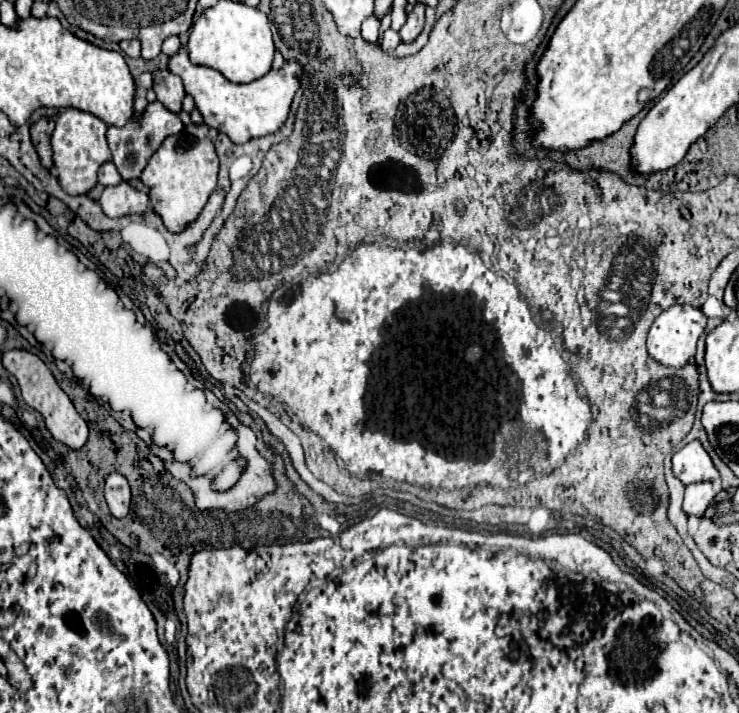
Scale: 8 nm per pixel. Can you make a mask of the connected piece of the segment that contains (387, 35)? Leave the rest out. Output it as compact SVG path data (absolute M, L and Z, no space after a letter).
M388 28L384 34L382 34L382 50L392 50L396 48L400 42L400 34L392 28Z

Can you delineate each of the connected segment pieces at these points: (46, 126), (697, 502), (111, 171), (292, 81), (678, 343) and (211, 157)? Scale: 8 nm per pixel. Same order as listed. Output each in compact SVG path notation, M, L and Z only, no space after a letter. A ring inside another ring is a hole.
M40 118L36 124L32 124L30 134L32 134L32 142L36 146L36 152L40 156L40 162L44 168L52 168L52 146L50 146L50 136L54 130L54 120L52 118Z
M696 482L686 486L686 496L684 496L684 512L690 516L702 516L706 508L712 504L716 496L716 488L712 482Z
M106 162L98 170L98 182L102 186L112 186L112 184L120 184L122 182L122 176L118 174L118 170L116 170L116 166L112 162Z
M180 48L176 56L170 58L168 70L178 74L184 82L184 88L188 94L194 96L194 102L204 118L204 122L210 128L216 128L218 132L224 132L232 142L244 144L252 138L262 138L268 134L274 134L284 126L290 104L300 88L300 80L304 76L304 66L298 60L286 60L282 68L272 68L264 78L258 78L250 84L234 84L226 80L218 70L208 66L196 66L188 60L186 48Z
M676 304L670 306L668 310L664 310L652 324L650 332L648 332L648 352L654 360L658 360L664 366L672 366L672 368L680 368L684 364L688 364L690 358L694 358L696 354L696 342L700 338L700 334L704 332L706 326L706 316L702 314L700 308L694 306L686 306L686 304Z
M190 122L182 134L174 134L164 140L160 150L148 162L140 180L146 186L150 186L152 206L162 216L166 228L172 232L180 232L204 208L208 196L216 188L216 176L218 176L218 156L208 136L208 126L204 122L202 124Z

